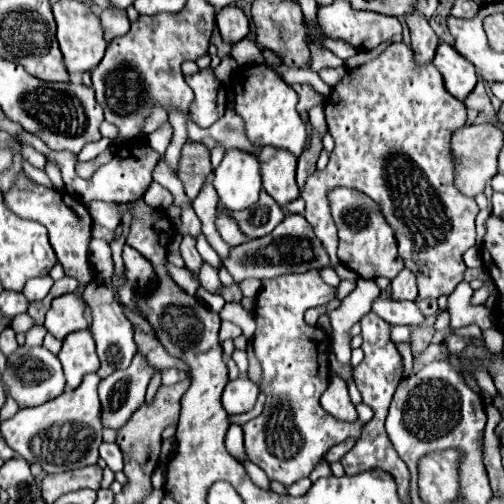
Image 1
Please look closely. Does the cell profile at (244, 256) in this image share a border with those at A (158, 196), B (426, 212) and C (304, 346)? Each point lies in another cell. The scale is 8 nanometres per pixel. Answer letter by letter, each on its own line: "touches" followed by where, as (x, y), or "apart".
A: apart
B: touches (317, 238)
C: touches (289, 273)

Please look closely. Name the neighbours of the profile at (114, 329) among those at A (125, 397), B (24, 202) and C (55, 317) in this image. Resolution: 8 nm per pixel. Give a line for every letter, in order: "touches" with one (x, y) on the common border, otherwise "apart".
A: touches (121, 369)
B: touches (87, 283)
C: touches (85, 302)

